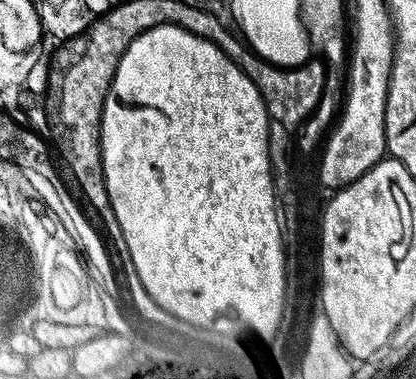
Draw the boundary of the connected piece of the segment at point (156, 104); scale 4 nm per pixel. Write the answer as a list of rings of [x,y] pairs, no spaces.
[[[174,24],[155,26],[139,34],[139,38],[127,46],[101,111],[101,157],[107,182],[107,198],[111,198],[111,210],[115,210],[115,218],[119,218],[119,230],[123,230],[123,242],[127,242],[129,257],[131,262],[135,262],[135,271],[139,273],[140,281],[164,310],[179,319],[194,320],[198,326],[217,328],[225,335],[273,336],[273,328],[277,328],[279,245],[277,220],[273,220],[273,200],[269,200],[269,184],[274,180],[269,121],[269,112],[265,109],[255,82],[243,74],[240,66],[231,62],[231,58],[227,58],[227,54],[223,54],[223,50],[219,50],[219,46],[207,38],[191,34]]]

